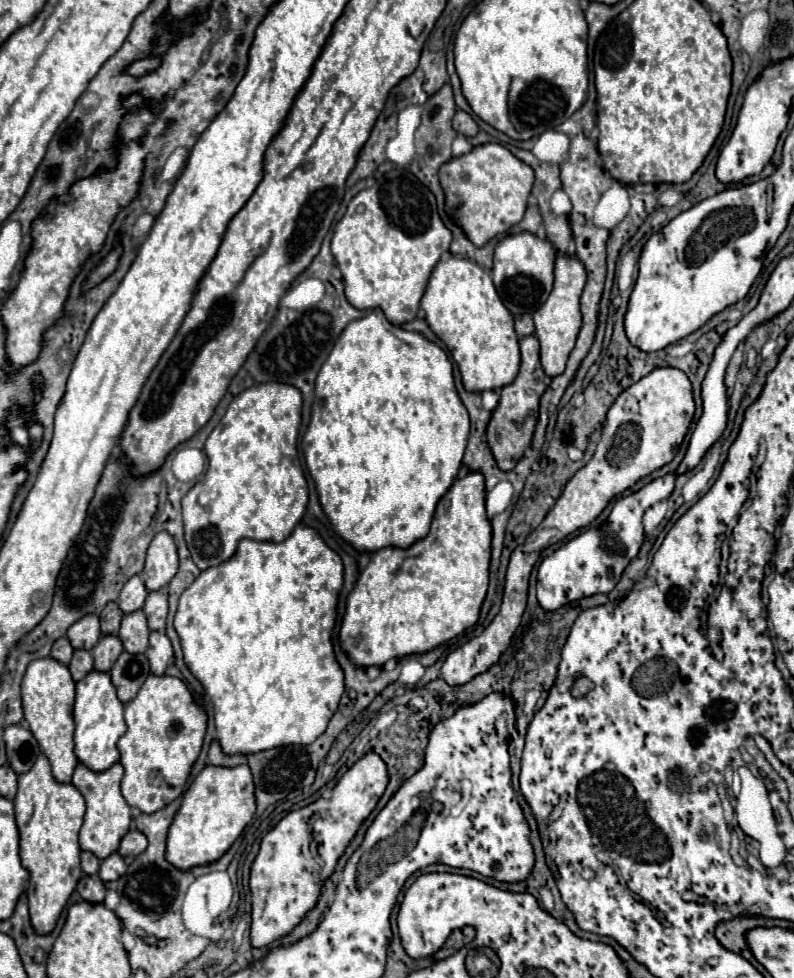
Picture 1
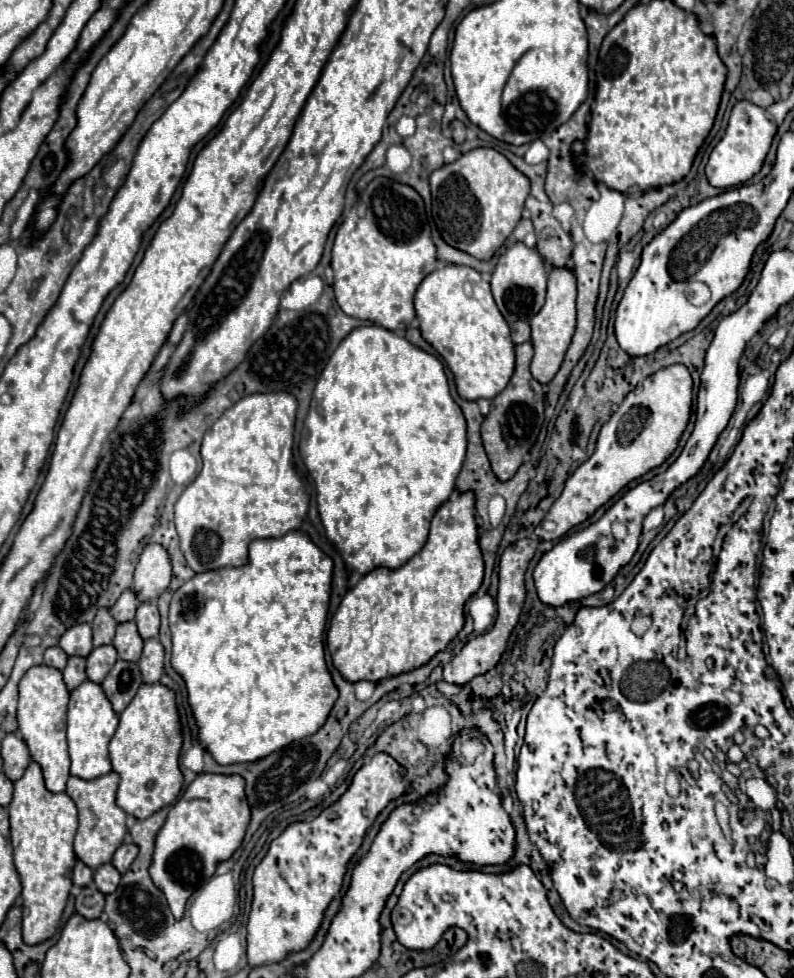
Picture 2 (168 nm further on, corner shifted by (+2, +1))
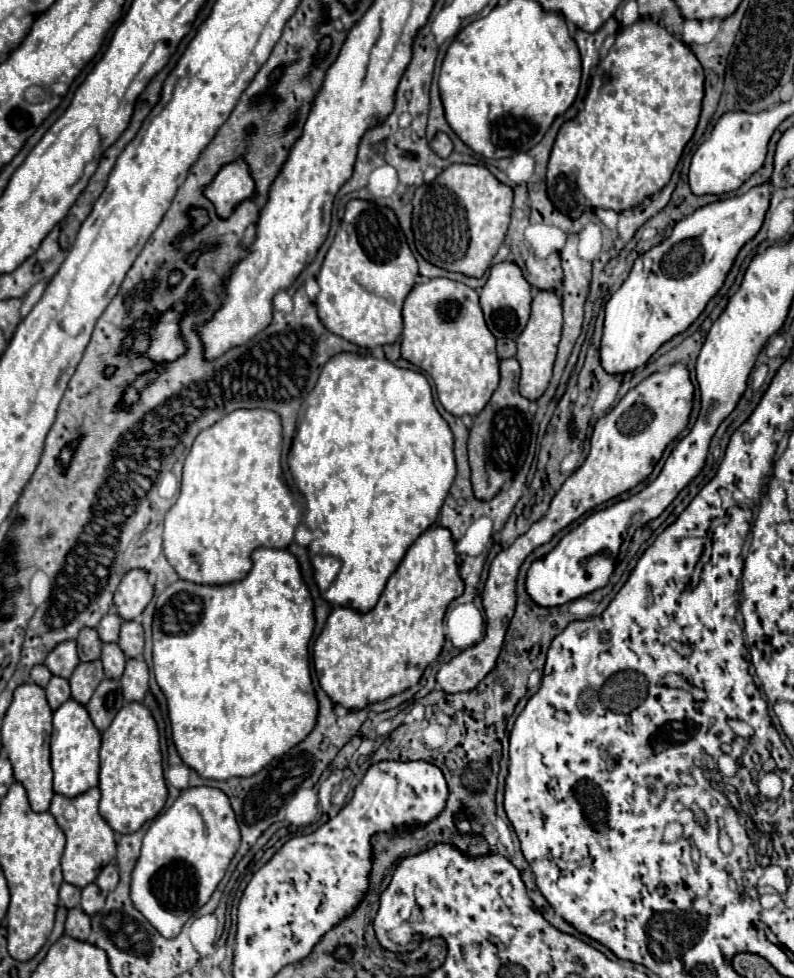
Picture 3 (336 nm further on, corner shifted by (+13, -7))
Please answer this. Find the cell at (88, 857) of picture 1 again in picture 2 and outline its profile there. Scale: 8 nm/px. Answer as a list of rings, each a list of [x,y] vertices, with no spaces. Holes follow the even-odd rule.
[[[78,860],[76,866],[74,866],[74,884],[76,886],[90,886],[92,884],[92,876],[94,876],[92,868],[88,868],[82,860]]]

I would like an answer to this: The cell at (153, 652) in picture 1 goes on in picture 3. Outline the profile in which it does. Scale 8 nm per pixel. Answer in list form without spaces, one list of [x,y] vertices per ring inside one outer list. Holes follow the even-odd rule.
[[[131,658],[127,660],[125,672],[121,676],[123,698],[127,702],[141,702],[145,692],[149,690],[149,668],[143,660]]]

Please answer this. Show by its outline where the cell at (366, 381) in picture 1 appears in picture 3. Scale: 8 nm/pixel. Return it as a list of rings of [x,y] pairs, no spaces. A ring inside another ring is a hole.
[[[349,352],[333,356],[323,366],[317,386],[311,390],[311,394],[307,394],[305,412],[299,412],[299,418],[297,418],[297,434],[293,438],[293,446],[289,452],[289,470],[291,470],[293,480],[297,482],[297,488],[305,496],[305,506],[307,506],[305,526],[311,532],[319,534],[307,548],[319,594],[325,602],[333,604],[333,606],[345,606],[345,608],[353,608],[359,612],[369,612],[375,608],[375,604],[387,584],[387,578],[395,572],[395,568],[403,560],[407,548],[429,526],[433,526],[437,522],[441,506],[447,498],[447,492],[449,492],[451,482],[455,480],[457,472],[455,456],[453,456],[453,434],[451,434],[449,424],[441,418],[441,414],[437,412],[437,408],[433,404],[433,394],[431,394],[431,386],[429,386],[427,378],[421,372],[397,368],[387,358],[379,360],[373,356],[357,356],[357,354],[349,354]]]

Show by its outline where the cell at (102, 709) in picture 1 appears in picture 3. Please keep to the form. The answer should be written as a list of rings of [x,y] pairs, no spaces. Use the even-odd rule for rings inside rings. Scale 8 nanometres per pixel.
[[[67,700],[53,714],[51,732],[51,768],[53,768],[53,792],[67,798],[75,798],[99,782],[99,746],[101,734],[93,726],[85,706],[75,700]]]

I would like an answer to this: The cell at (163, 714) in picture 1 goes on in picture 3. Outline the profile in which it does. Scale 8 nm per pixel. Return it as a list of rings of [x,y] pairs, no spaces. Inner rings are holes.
[[[141,702],[125,704],[111,726],[103,732],[101,742],[101,774],[99,774],[99,814],[119,834],[133,834],[145,822],[153,820],[167,800],[167,786],[161,766],[159,732],[147,706]]]

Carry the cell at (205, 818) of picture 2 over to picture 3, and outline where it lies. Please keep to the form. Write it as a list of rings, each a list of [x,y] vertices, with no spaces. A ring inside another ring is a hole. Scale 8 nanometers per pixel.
[[[209,786],[187,788],[147,830],[139,862],[131,872],[131,902],[165,938],[175,938],[183,924],[209,902],[241,842],[229,798]]]

